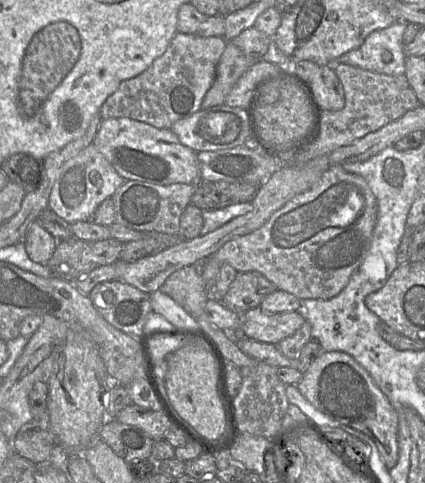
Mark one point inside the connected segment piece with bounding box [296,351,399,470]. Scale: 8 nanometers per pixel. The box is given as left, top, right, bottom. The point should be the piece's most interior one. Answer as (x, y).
(335, 383)

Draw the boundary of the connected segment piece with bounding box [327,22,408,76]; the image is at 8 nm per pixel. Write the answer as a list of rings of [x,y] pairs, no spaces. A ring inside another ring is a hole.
[[[394,22],[387,28],[372,32],[359,48],[341,55],[327,66],[335,69],[339,64],[347,64],[391,76],[405,75],[403,35],[407,24]],[[386,50],[392,54],[389,62],[382,57]]]

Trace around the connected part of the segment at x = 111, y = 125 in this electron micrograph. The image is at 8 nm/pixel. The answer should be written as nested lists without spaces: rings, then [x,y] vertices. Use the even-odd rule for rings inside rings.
[[[130,118],[103,119],[93,144],[124,180],[158,185],[192,184],[200,179],[197,152],[179,142],[170,129],[159,129]]]

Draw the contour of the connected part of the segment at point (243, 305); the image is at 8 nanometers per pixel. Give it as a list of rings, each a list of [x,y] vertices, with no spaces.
[[[257,271],[238,272],[231,283],[223,303],[236,313],[260,306],[263,299],[277,287]]]

